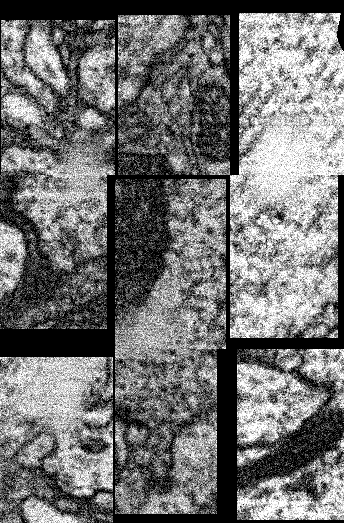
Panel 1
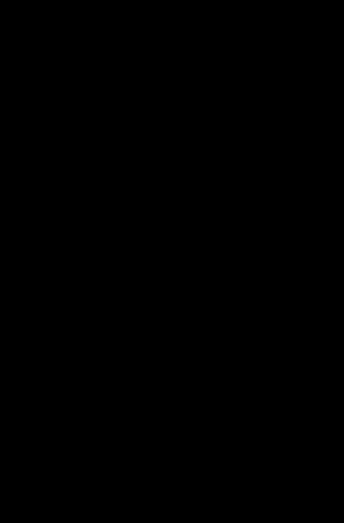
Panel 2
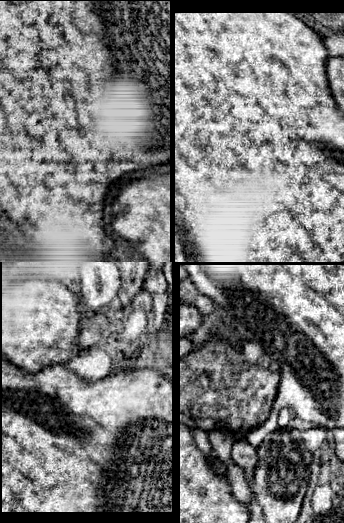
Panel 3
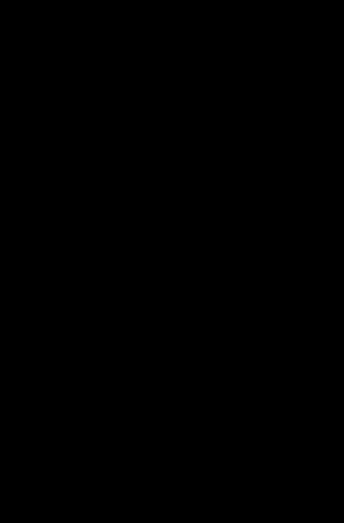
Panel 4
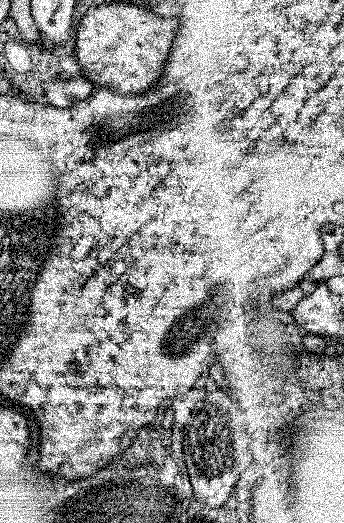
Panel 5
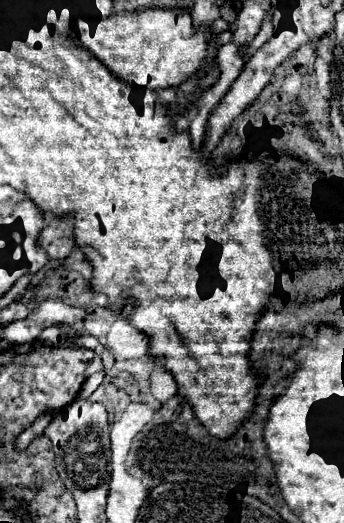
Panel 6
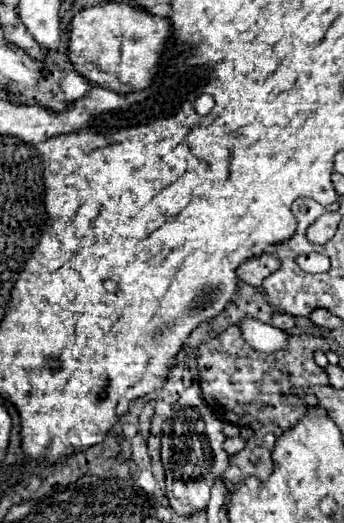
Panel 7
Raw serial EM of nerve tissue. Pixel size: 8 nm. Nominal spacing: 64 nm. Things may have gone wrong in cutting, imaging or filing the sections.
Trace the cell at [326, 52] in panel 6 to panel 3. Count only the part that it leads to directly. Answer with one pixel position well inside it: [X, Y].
[155, 281]

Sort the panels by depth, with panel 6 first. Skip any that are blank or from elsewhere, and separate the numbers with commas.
6, 1, 7, 5, 3

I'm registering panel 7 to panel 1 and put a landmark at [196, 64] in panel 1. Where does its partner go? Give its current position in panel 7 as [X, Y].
[172, 390]

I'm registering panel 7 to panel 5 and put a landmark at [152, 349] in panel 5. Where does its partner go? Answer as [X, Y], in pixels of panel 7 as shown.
[131, 347]

